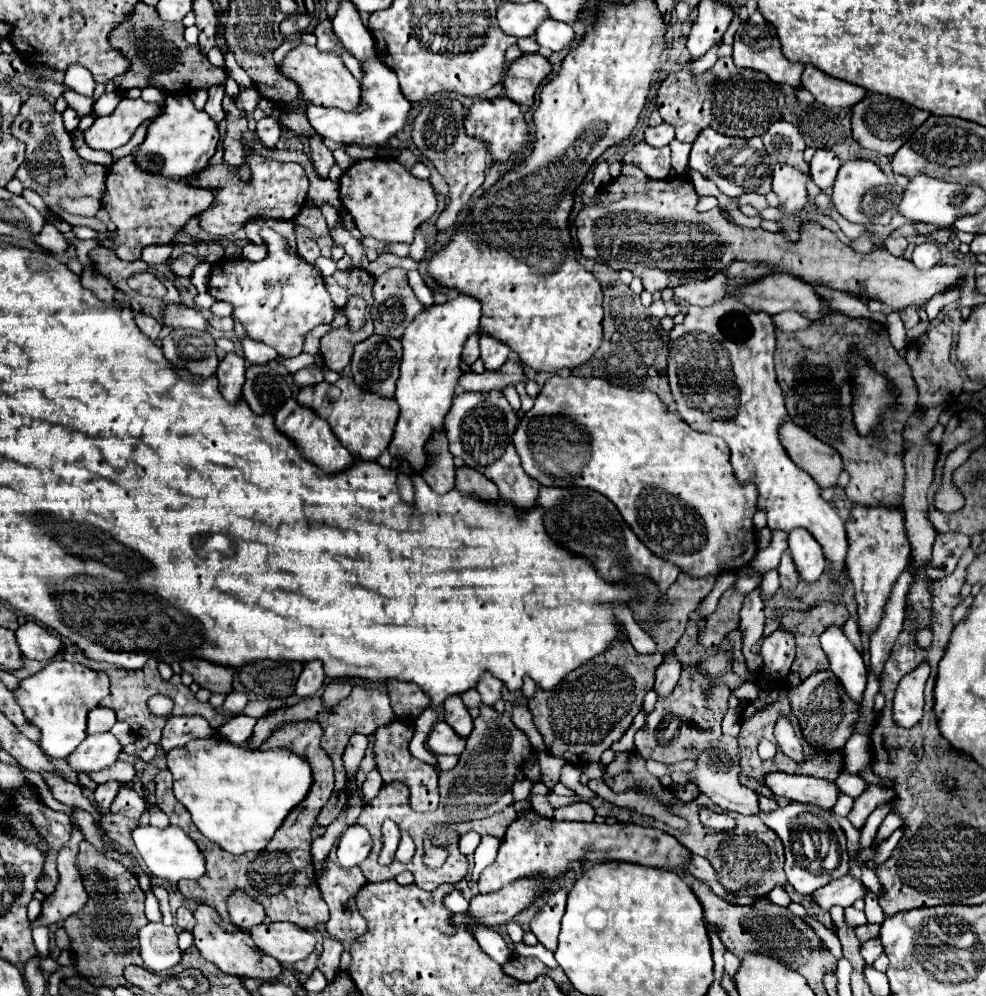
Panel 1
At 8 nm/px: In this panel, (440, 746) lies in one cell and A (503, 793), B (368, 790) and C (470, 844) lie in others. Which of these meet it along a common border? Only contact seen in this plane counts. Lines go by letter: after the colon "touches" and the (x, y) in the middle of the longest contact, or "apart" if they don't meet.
A: touches (464, 747)
B: apart
C: apart

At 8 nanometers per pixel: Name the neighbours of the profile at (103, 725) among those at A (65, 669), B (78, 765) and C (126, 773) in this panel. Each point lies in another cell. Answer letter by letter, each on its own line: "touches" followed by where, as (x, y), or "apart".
A: touches (86, 719)
B: touches (98, 734)
C: apart

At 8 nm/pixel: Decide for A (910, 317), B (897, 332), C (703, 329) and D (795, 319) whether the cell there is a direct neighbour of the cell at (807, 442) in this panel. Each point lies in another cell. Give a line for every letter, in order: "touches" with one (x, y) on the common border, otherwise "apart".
A: apart
B: apart
C: touches (792, 459)
D: apart

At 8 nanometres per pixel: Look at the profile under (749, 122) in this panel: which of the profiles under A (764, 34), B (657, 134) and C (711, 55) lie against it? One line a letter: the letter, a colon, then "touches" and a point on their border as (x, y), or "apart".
A: touches (744, 67)
B: touches (672, 127)
C: touches (703, 71)

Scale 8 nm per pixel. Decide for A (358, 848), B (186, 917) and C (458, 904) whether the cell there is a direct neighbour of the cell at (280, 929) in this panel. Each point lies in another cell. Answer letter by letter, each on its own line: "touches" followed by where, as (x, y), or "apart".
A: apart
B: apart
C: apart

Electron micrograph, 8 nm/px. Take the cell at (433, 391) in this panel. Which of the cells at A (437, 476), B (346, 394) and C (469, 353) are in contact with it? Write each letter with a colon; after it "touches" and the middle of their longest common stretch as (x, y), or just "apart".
A: touches (424, 446)
B: touches (396, 420)
C: touches (464, 344)

